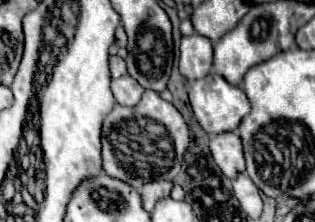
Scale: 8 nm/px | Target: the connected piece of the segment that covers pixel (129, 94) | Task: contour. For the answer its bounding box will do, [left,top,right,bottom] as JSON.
[111,75,145,107]

